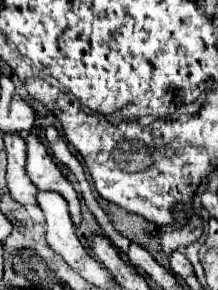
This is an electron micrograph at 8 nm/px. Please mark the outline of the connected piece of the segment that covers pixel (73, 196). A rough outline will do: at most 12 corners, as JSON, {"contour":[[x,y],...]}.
{"contour":[[33,134],[27,142],[27,174],[39,190],[59,192],[73,224],[81,224],[81,204],[71,182]]}

